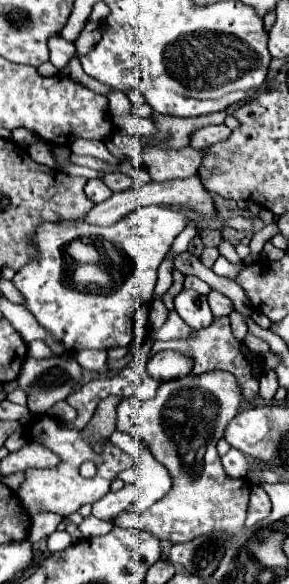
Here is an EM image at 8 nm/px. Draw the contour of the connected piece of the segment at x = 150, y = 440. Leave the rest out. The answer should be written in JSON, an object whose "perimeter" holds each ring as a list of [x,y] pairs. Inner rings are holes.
{"perimeter":[[[208,371],[204,375],[186,375],[186,377],[180,377],[180,379],[172,379],[172,381],[164,381],[160,383],[158,391],[156,391],[156,397],[154,399],[148,399],[148,401],[142,401],[142,399],[124,399],[118,409],[116,409],[116,431],[120,433],[128,433],[132,435],[134,439],[138,439],[140,443],[144,443],[148,447],[148,451],[152,453],[152,457],[156,461],[160,461],[164,467],[168,467],[168,471],[172,473],[172,489],[168,495],[164,495],[160,501],[156,501],[154,505],[150,505],[146,511],[126,511],[126,513],[120,513],[116,519],[114,519],[114,525],[116,527],[122,527],[122,529],[148,529],[150,533],[154,533],[158,539],[168,539],[172,543],[184,543],[184,541],[190,541],[192,537],[198,537],[198,535],[204,535],[204,533],[212,533],[212,531],[230,531],[232,535],[240,533],[242,527],[244,527],[244,519],[246,519],[246,507],[248,507],[248,495],[250,495],[250,485],[246,479],[236,479],[232,481],[230,477],[226,477],[226,473],[222,471],[222,463],[220,463],[220,457],[216,453],[216,443],[218,439],[224,435],[224,429],[226,425],[230,423],[230,419],[236,417],[238,409],[242,405],[242,399],[240,399],[240,391],[236,389],[236,379],[230,375],[230,373],[224,373],[224,371]]]}

